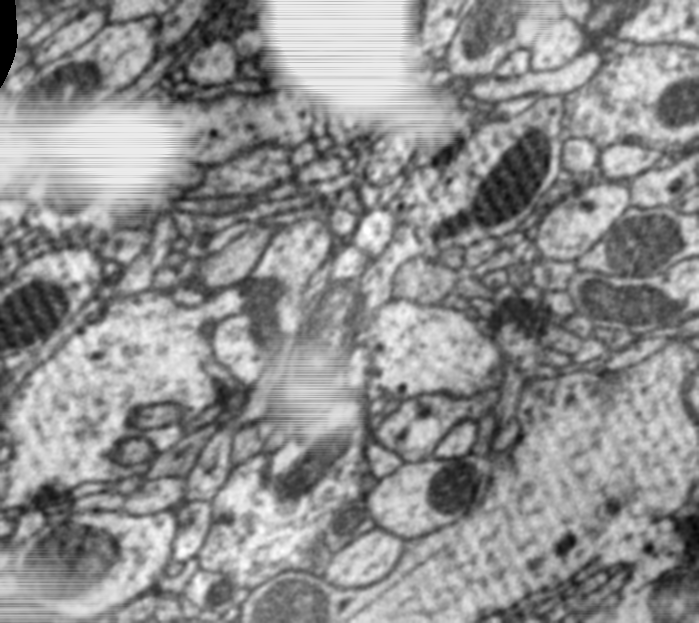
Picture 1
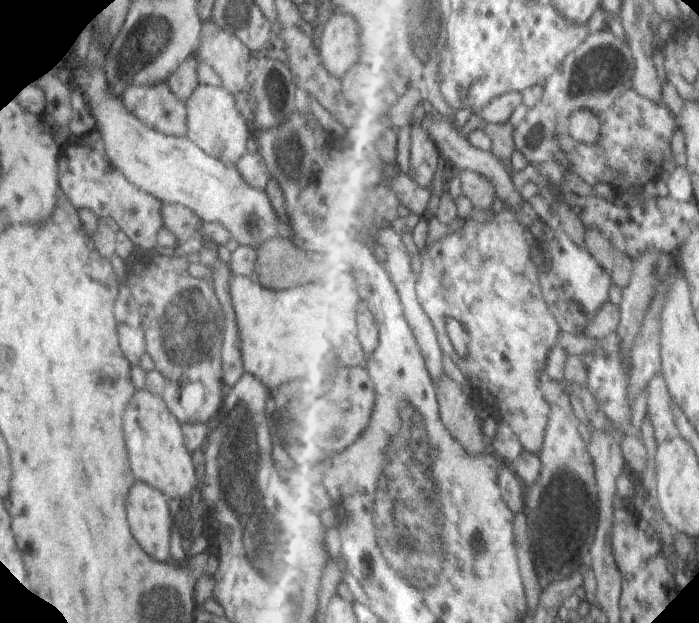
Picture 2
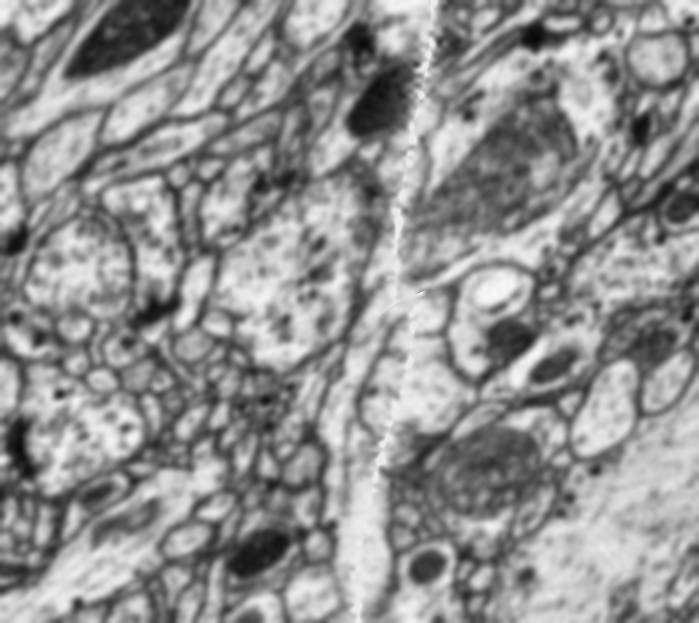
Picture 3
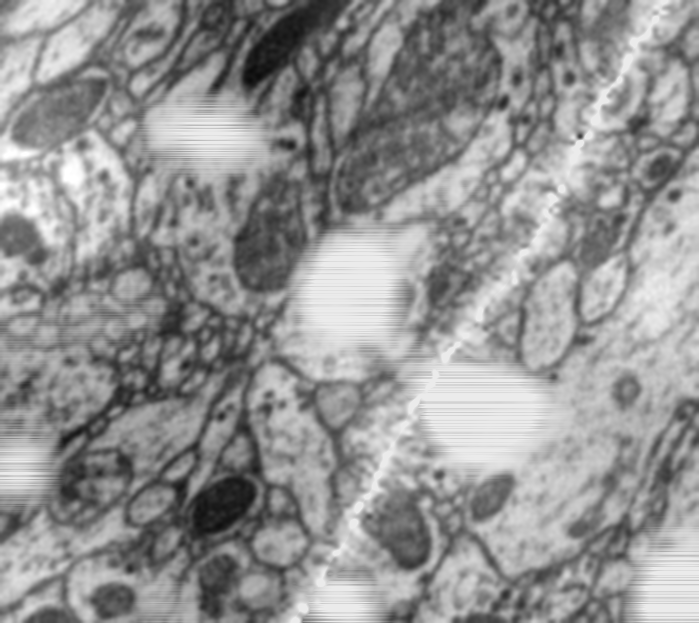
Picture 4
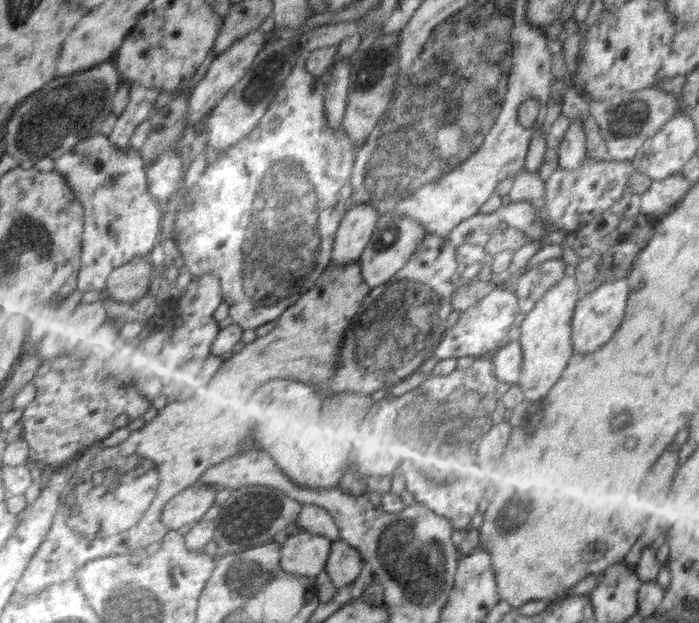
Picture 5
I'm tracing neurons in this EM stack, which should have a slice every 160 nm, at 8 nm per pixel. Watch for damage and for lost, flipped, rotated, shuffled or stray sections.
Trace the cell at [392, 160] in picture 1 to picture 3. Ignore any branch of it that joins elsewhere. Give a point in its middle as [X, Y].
[185, 429]

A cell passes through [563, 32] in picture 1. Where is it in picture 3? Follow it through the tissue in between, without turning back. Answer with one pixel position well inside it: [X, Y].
[184, 542]

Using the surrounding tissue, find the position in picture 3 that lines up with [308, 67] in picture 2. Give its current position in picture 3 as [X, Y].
[207, 553]

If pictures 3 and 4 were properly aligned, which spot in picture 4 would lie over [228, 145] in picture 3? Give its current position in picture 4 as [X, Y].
[152, 85]

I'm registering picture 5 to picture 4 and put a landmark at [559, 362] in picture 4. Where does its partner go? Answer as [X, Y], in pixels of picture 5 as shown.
[556, 392]

